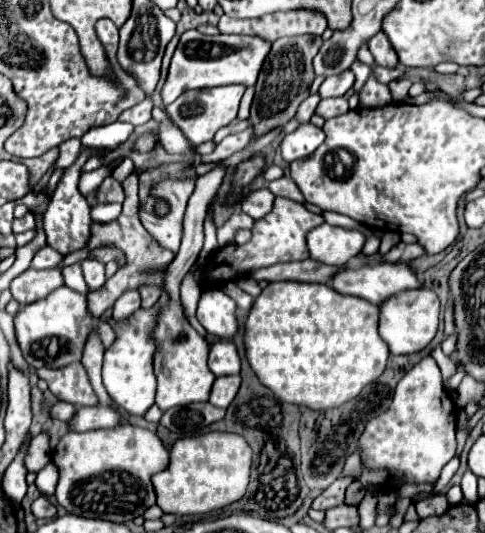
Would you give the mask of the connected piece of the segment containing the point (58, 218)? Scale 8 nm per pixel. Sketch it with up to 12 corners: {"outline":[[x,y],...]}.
{"outline":[[83,148],[63,170],[45,212],[47,244],[71,254],[89,240],[91,206],[79,194]]}

